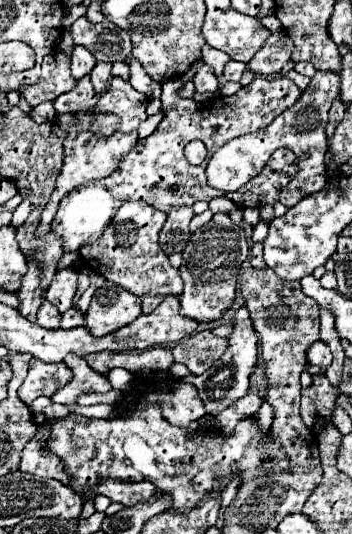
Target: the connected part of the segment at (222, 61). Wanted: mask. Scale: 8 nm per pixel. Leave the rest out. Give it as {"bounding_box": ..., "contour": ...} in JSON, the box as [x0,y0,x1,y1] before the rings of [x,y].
{"bounding_box":[202,45,230,79],"contour":[[[204,45],[202,47],[202,61],[214,69],[218,79],[222,79],[222,71],[224,71],[224,65],[230,61],[230,55],[222,53],[210,45]]]}

